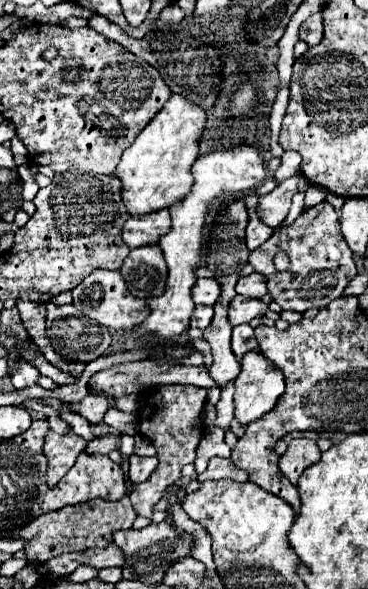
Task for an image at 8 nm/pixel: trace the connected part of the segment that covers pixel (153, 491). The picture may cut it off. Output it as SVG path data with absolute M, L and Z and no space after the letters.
M168 385L160 387L154 393L146 395L144 407L138 413L140 419L140 431L150 437L150 441L156 447L156 457L158 457L158 467L150 475L146 483L132 485L130 489L130 501L136 511L136 515L150 519L154 513L154 505L162 497L168 485L176 483L182 477L182 467L188 463L194 463L196 457L196 447L198 441L202 439L204 427L200 421L200 409L206 403L206 389L200 387L190 387L190 385Z

